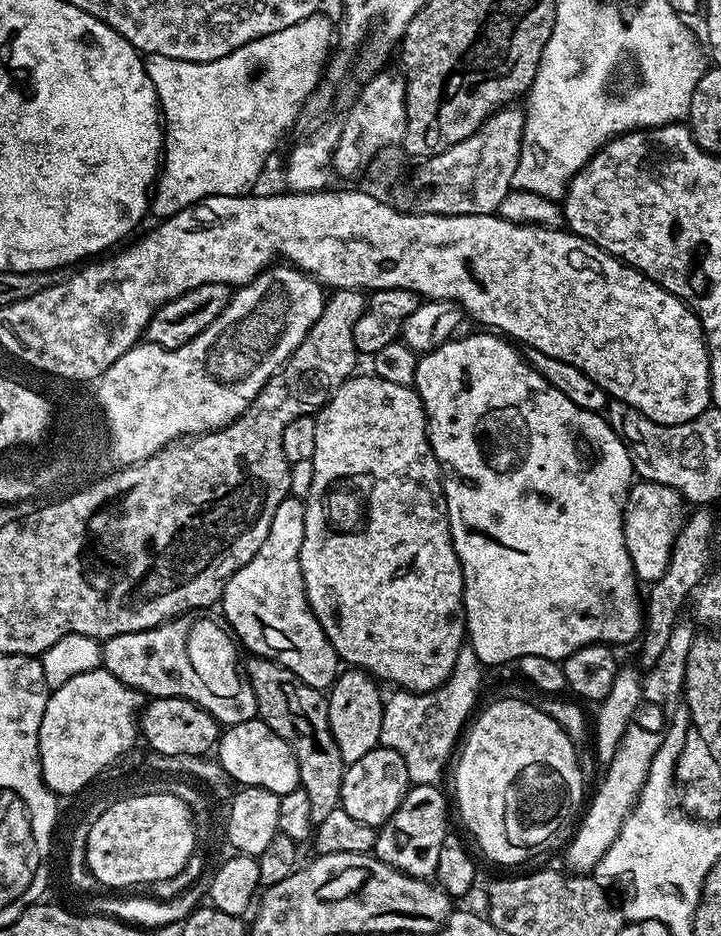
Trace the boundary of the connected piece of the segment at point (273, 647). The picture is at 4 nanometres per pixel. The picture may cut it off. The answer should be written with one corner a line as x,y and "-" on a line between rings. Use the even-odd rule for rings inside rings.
291,494
278,502
278,510
274,510
274,522
270,522
270,530
266,534
266,542
262,542
250,562
246,562
246,566
239,568
226,582
222,609
228,619
227,627
243,647
245,644
249,648
247,651
251,655
264,656
278,662
286,666
286,670
298,674
302,682
328,690
338,675
338,657
322,626
316,621
304,589
300,569
304,506
303,499

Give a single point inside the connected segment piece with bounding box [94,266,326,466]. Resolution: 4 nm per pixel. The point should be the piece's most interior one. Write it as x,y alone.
153,396

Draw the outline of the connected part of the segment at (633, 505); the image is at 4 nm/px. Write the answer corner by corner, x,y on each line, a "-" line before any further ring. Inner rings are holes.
640,480
628,489
628,501
624,504
624,541
637,581
651,586
658,578
662,578
662,574
666,574
672,547
686,519
684,508
686,501
678,494
678,490
653,480

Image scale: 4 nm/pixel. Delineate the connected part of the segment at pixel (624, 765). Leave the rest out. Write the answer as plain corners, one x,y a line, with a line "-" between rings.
634,722
626,730
626,734
622,738
622,742
618,746
618,750
614,754
612,760
607,761
604,772
604,781
596,788
596,793
591,793
590,803
587,805
588,813
584,816
584,821
580,824
580,829
572,836
572,841
568,844
568,864
567,867
576,874
588,874
595,869
596,863
602,858
602,854
606,854
606,850
610,850
610,846
614,842
614,838
618,838
618,830
622,830
622,822
632,812
636,799
640,796
642,786
648,777
650,770
650,762
654,762
654,754
658,754
658,746
662,739
661,733
651,732
648,728
643,728
640,722

